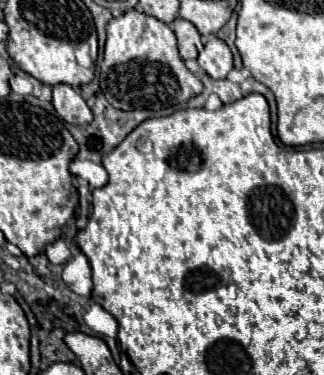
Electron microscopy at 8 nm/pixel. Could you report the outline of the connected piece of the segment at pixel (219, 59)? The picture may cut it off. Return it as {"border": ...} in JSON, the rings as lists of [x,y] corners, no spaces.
{"border":[[[211,38],[209,42],[205,42],[203,50],[199,52],[197,62],[211,78],[219,80],[233,70],[233,52],[223,40]]]}

